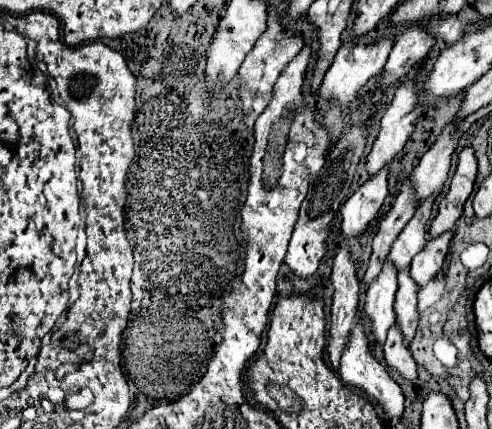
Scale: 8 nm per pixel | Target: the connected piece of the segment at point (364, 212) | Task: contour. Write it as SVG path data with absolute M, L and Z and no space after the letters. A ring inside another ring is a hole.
M389 166L381 168L375 176L371 176L359 190L343 204L341 208L341 234L357 236L365 232L367 224L377 216L383 200L387 198L387 174Z

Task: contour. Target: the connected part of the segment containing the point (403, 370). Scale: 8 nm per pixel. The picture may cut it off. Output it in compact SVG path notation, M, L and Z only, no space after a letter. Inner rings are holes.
M393 324L389 328L387 340L383 344L383 352L385 352L385 360L391 368L395 368L401 376L405 376L411 382L417 380L417 364L411 356L409 344L405 344L401 338L401 330L397 330L397 324Z

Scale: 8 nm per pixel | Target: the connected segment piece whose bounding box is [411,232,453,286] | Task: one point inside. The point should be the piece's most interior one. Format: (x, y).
(428, 262)

